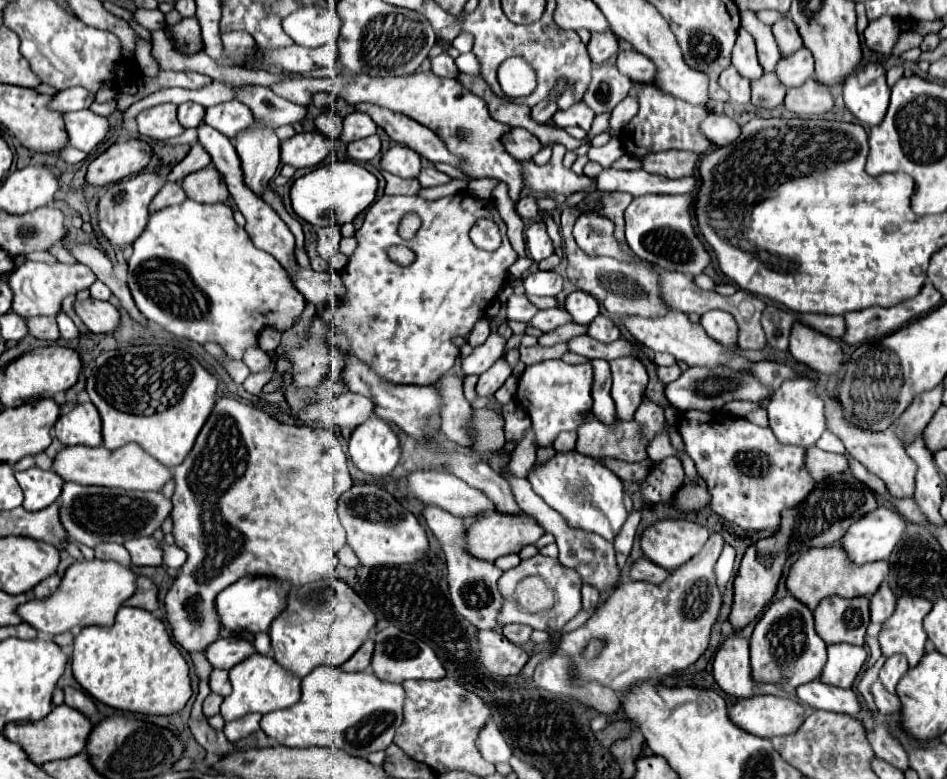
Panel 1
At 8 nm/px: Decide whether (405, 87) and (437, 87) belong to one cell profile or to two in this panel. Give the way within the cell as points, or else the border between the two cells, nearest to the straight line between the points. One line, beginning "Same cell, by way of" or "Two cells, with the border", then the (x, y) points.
Same cell, by way of (421, 88)

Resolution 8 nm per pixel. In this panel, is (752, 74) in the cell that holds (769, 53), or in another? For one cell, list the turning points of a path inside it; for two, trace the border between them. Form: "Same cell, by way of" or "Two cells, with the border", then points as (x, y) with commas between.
Two cells, with the border (740, 27), (747, 30), (753, 37), (759, 64), (764, 68), (765, 72)

